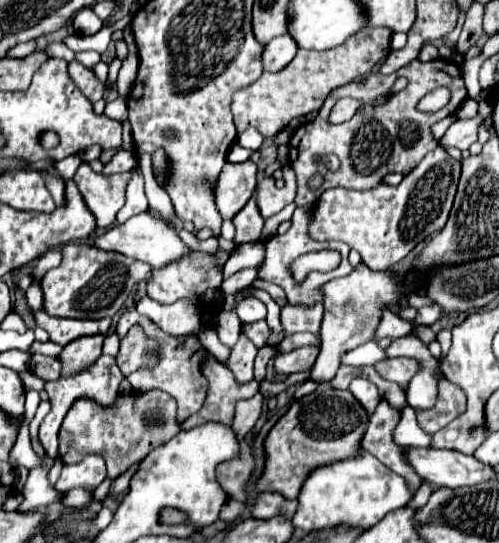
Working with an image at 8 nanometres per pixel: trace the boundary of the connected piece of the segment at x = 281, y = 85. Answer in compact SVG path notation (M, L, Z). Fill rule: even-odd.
M365 28L347 38L341 46L317 52L317 50L299 50L293 62L289 62L281 72L265 72L257 82L233 94L233 116L237 132L247 130L247 126L257 128L263 136L279 134L291 118L307 116L309 112L321 110L325 98L331 90L345 86L367 72L373 70L377 62L387 57L391 50L391 30L389 28Z

